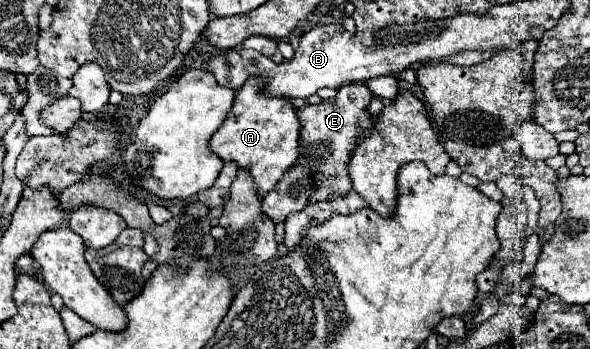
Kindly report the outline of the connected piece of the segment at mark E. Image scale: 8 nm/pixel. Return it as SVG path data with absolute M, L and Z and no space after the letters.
M353 83L353 85L343 85L337 89L337 97L331 101L323 101L319 105L307 105L299 109L299 119L301 119L301 137L309 145L321 145L329 143L329 149L325 147L319 157L321 165L315 171L315 191L309 197L309 203L313 201L323 201L333 197L335 193L349 193L351 191L351 179L347 173L347 161L355 145L355 137L363 135L365 129L373 123L373 117L365 111L369 107L369 101L373 97L373 91L365 87L363 83Z

